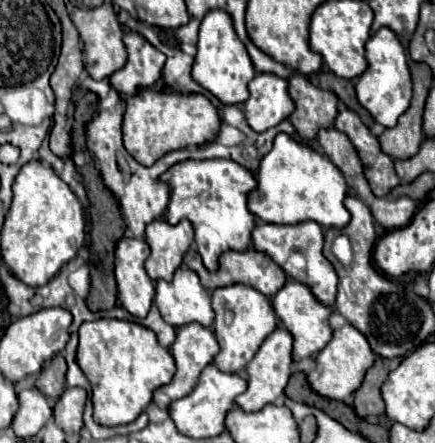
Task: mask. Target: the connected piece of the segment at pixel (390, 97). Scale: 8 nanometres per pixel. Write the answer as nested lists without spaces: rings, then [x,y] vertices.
[[[381,27],[375,37],[371,37],[365,45],[369,67],[359,77],[355,89],[359,103],[373,115],[373,119],[385,127],[395,127],[397,119],[407,111],[411,103],[411,73],[407,65],[407,55],[397,35],[389,27]]]

